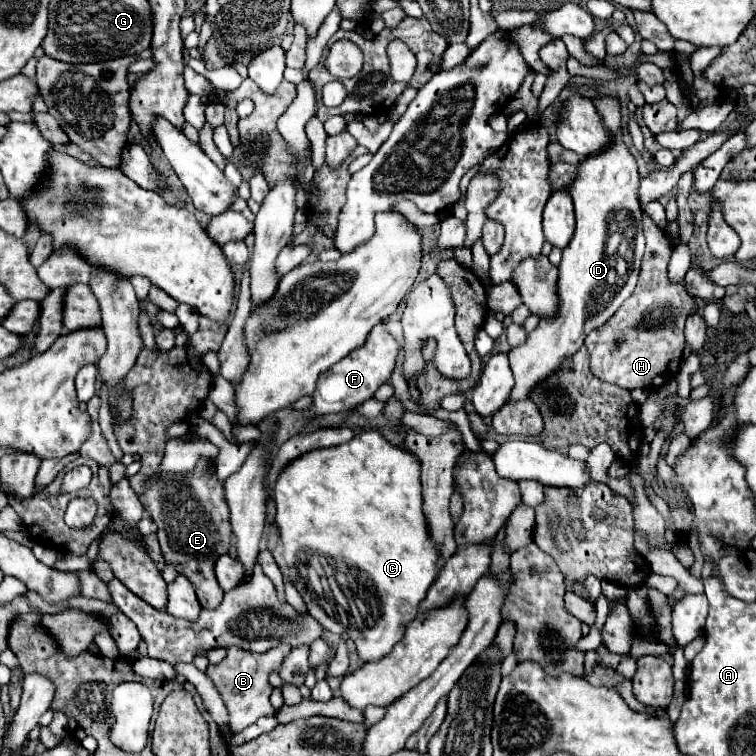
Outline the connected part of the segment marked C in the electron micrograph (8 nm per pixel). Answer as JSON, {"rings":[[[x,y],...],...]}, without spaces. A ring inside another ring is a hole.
{"rings":[[[369,429],[369,431],[363,431],[363,433],[355,435],[351,441],[347,441],[347,443],[343,443],[343,445],[335,445],[335,447],[327,447],[327,449],[313,449],[313,451],[307,451],[307,453],[295,457],[293,461],[289,461],[289,463],[279,471],[277,481],[275,481],[275,485],[273,485],[273,501],[275,501],[275,509],[277,509],[277,513],[275,513],[275,529],[279,531],[279,543],[277,543],[275,549],[273,549],[273,557],[275,557],[277,565],[279,565],[281,571],[291,579],[291,583],[297,587],[297,591],[299,591],[301,597],[305,599],[307,609],[309,609],[309,615],[315,617],[321,625],[325,625],[325,627],[327,627],[329,631],[333,631],[333,633],[343,633],[343,627],[345,627],[345,633],[349,635],[349,639],[355,641],[357,653],[359,653],[359,657],[361,657],[363,661],[377,661],[377,659],[381,659],[383,655],[387,655],[387,653],[393,649],[393,645],[395,645],[397,641],[401,641],[407,623],[417,617],[417,605],[423,601],[423,595],[427,593],[427,589],[431,587],[431,583],[435,581],[435,575],[437,575],[437,571],[435,571],[437,547],[435,547],[435,543],[433,543],[433,541],[429,539],[429,535],[427,535],[427,523],[425,523],[423,509],[421,509],[421,479],[419,479],[419,475],[421,475],[421,463],[419,463],[419,459],[415,459],[411,453],[401,451],[399,447],[387,443],[377,431]],[[307,550],[311,553],[319,553],[319,555],[329,555],[329,557],[335,557],[335,559],[343,559],[349,567],[355,567],[355,569],[361,569],[363,573],[367,573],[367,577],[373,581],[373,595],[377,597],[377,605],[365,605],[365,611],[359,609],[359,615],[345,615],[345,625],[343,625],[337,617],[327,615],[327,613],[323,611],[323,607],[319,605],[317,597],[311,593],[311,589],[307,587],[307,583],[303,583],[303,579],[299,577],[299,571],[297,571],[297,555],[299,555],[299,551]]]}

